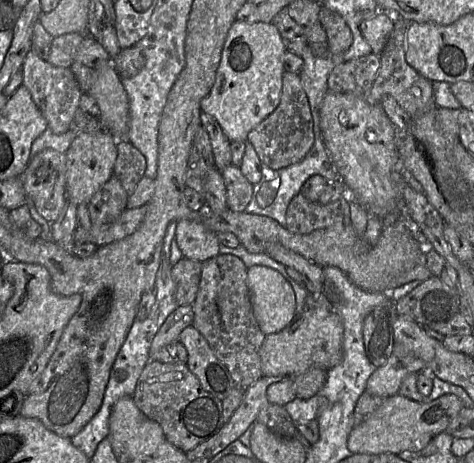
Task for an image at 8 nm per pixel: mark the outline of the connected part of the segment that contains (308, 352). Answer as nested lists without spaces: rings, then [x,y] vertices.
[[[306,309],[283,330],[265,336],[260,349],[263,376],[293,378],[311,367],[330,370],[343,357],[343,324],[336,310]]]

